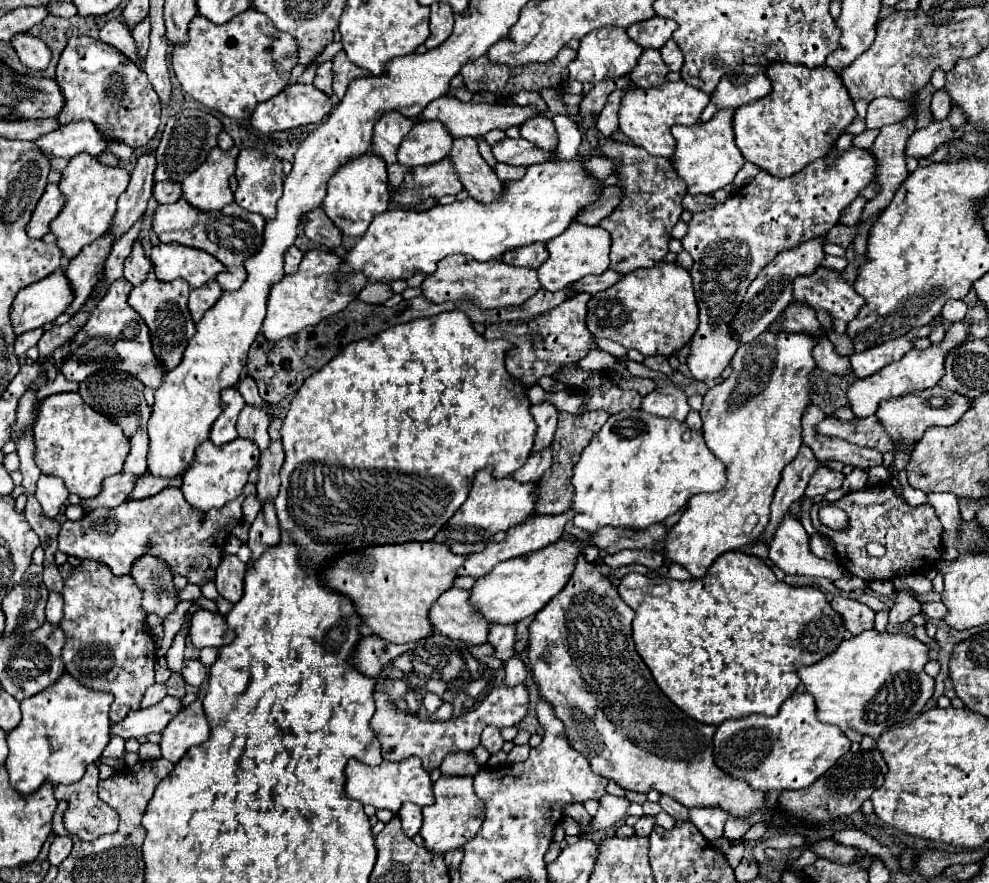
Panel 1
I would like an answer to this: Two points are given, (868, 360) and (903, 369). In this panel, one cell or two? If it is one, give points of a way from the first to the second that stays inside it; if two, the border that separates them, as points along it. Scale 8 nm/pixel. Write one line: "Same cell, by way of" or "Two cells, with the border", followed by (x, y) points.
Two cells, with the border (857, 378), (864, 379), (865, 377), (877, 374), (877, 371), (884, 369), (889, 363), (898, 361), (907, 351), (914, 348)

